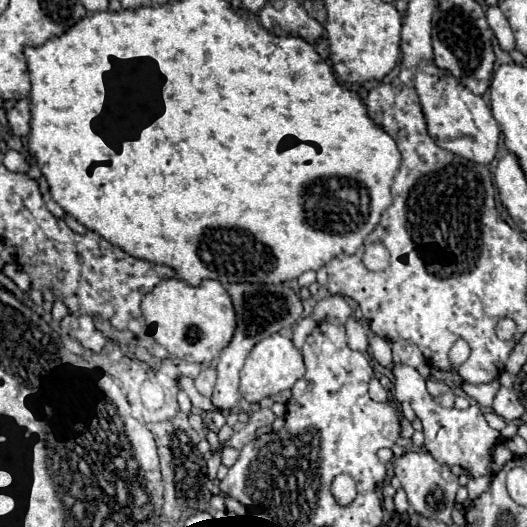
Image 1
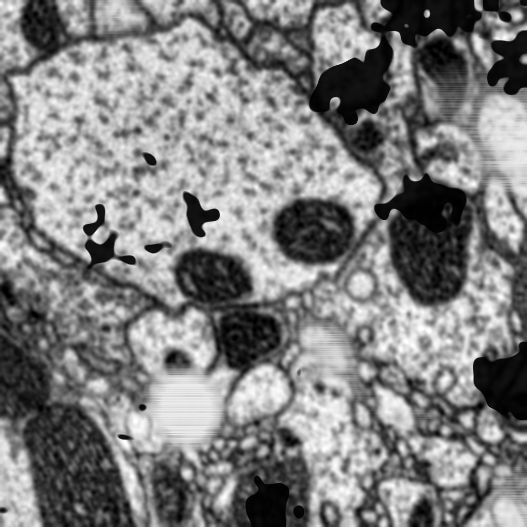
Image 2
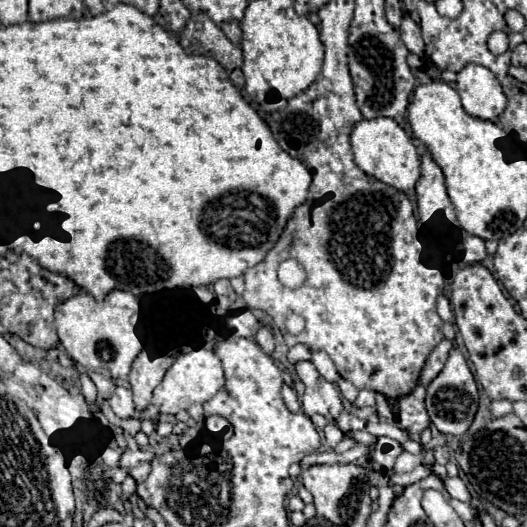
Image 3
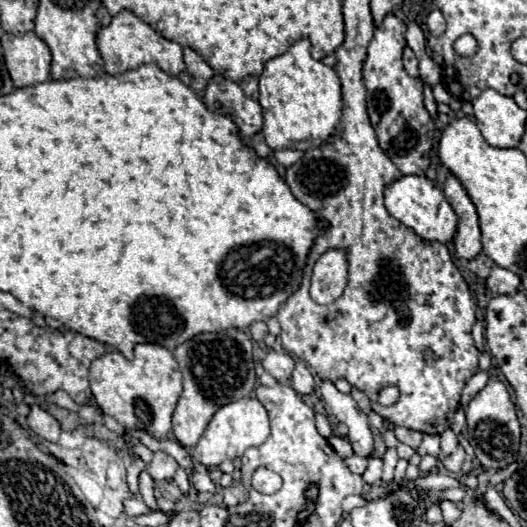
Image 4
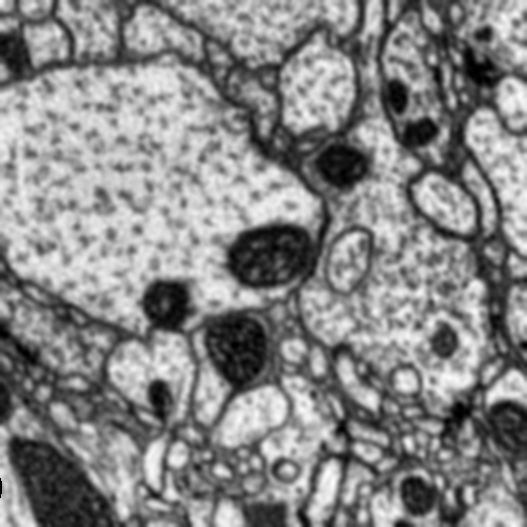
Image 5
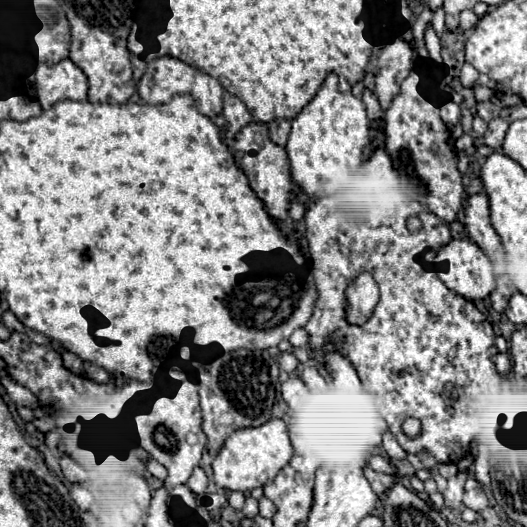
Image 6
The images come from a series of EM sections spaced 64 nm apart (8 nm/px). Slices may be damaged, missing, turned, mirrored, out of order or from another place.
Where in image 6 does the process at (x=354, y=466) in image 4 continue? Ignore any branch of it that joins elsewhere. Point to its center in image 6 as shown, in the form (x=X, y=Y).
(x=343, y=495)

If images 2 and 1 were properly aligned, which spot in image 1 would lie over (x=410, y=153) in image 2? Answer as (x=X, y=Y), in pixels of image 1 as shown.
(x=425, y=126)

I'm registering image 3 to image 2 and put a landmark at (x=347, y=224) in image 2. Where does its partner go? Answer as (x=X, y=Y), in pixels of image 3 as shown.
(x=278, y=213)

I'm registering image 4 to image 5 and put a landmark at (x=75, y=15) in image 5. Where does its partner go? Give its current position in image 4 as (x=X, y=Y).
(x=55, y=29)

